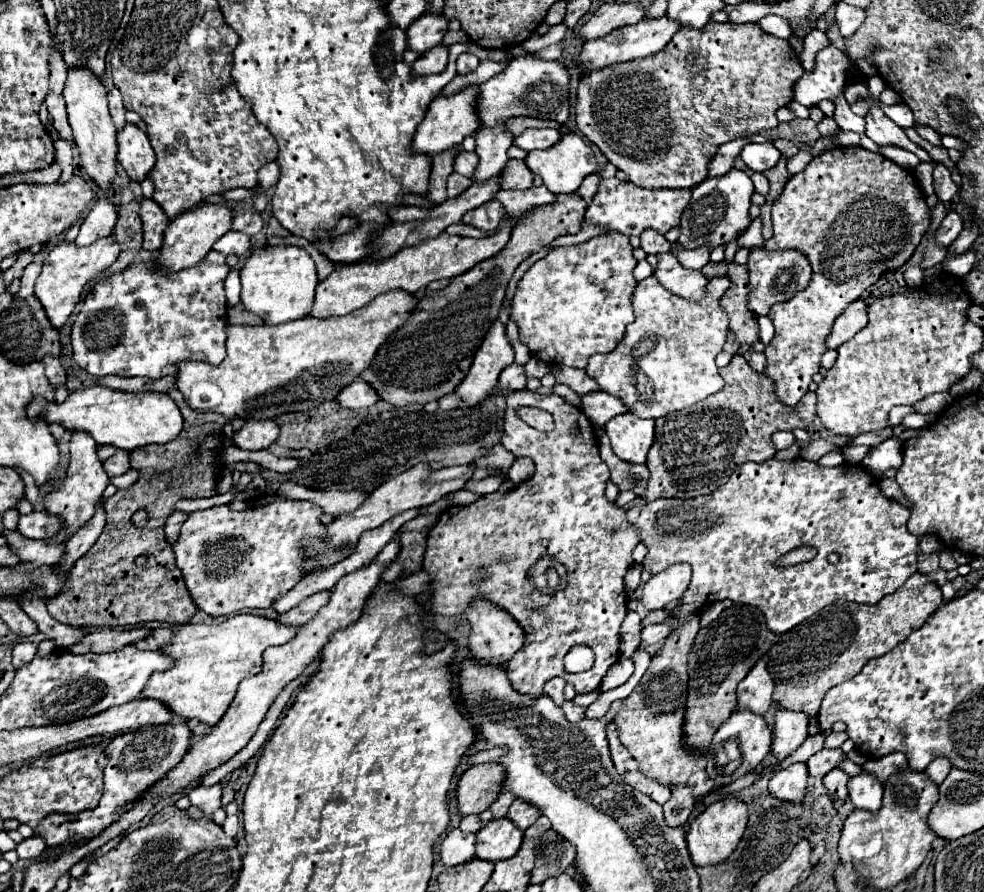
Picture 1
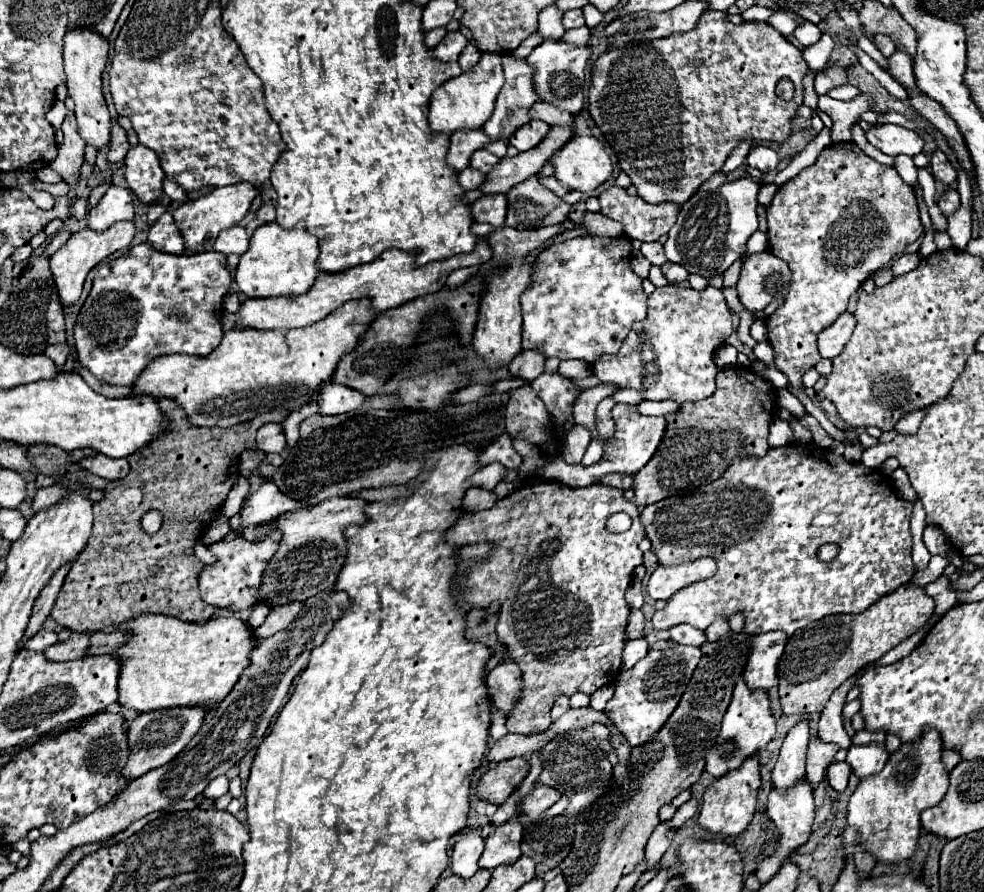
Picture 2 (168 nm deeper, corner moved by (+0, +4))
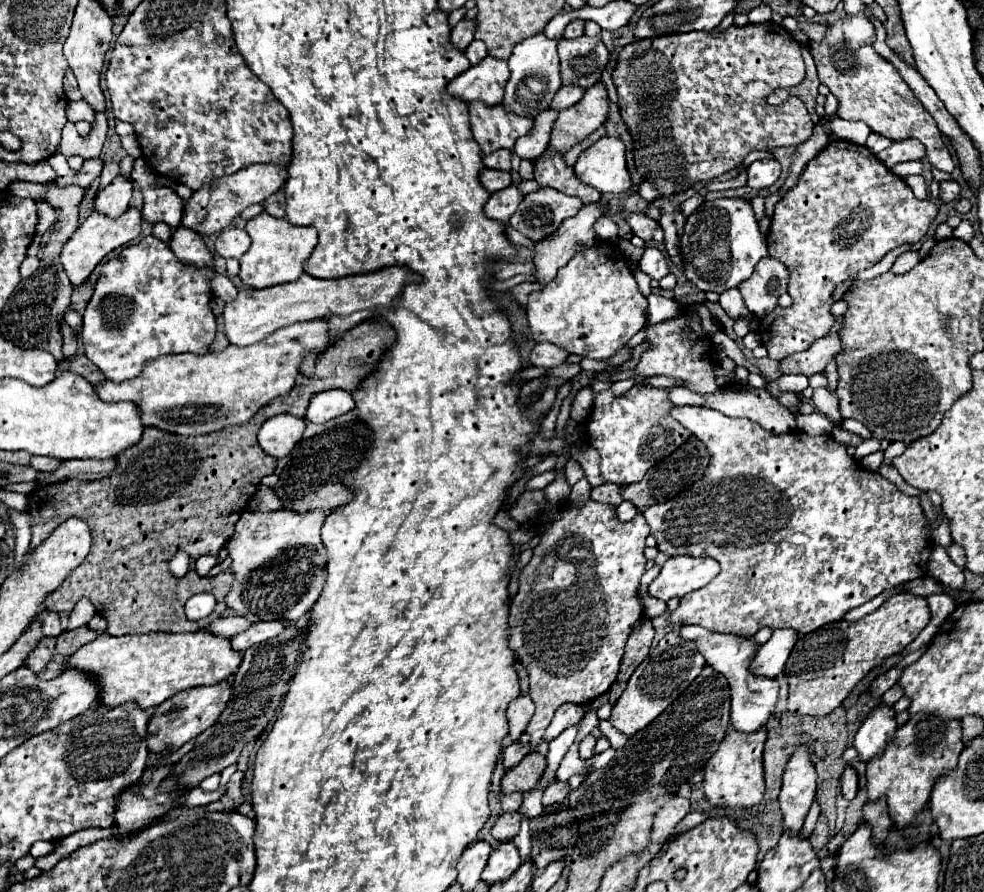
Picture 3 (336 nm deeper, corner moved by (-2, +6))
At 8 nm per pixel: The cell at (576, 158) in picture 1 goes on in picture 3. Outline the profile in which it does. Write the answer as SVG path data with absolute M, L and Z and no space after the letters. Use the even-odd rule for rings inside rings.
M611 136L601 138L579 156L575 174L601 194L625 194L633 186L627 170L625 144Z

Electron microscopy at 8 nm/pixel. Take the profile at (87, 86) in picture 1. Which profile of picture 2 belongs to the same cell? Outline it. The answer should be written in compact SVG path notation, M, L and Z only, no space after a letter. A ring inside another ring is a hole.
M67 32L63 44L63 60L65 60L65 74L67 74L67 90L71 100L75 102L75 116L79 126L79 136L95 146L97 150L109 144L109 130L111 130L111 116L107 110L107 102L101 90L101 74L107 64L107 50L109 42L95 32Z

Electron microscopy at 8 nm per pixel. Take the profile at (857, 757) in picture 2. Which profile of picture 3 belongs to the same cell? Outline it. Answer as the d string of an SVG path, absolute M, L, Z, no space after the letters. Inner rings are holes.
M875 706L855 734L853 746L859 752L859 758L863 762L869 762L873 756L881 754L885 744L891 742L895 730L895 710L891 706Z

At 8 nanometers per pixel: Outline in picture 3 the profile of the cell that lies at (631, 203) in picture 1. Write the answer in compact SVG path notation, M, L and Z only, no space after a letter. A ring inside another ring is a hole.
M631 214L627 218L627 224L631 226L633 234L643 238L643 240L651 240L653 238L653 230L659 228L659 222L655 222L653 218L649 218L645 214Z

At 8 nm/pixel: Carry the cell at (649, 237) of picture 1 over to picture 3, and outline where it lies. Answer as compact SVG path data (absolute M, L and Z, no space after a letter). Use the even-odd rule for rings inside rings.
M647 248L643 258L639 260L639 270L649 274L653 280L661 280L663 276L669 274L665 254L661 250L657 250L657 248Z

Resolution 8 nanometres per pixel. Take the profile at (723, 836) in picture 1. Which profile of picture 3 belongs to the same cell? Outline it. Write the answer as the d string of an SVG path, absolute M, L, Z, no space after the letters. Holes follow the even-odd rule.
M735 728L725 732L721 746L711 754L703 772L703 786L709 804L723 808L751 808L757 806L763 798L763 744L767 740L767 730L757 730L751 734L741 734Z

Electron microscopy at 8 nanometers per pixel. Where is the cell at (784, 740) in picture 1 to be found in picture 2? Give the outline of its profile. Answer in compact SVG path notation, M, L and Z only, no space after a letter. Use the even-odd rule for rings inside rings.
M797 722L785 736L777 764L773 768L773 786L779 790L789 788L805 778L805 758L809 742L809 722Z

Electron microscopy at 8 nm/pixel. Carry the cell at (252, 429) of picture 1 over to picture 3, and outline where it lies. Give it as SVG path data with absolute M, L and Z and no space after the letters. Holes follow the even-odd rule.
M279 414L269 418L259 430L259 446L265 454L273 458L287 456L293 446L301 440L305 432L305 420L291 416L291 414Z

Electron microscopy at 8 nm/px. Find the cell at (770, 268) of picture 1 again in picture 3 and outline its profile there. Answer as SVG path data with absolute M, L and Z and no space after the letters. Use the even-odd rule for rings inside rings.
M767 256L757 264L753 276L739 286L739 292L745 306L763 318L777 306L779 296L787 292L787 282L789 274L785 272L785 266Z

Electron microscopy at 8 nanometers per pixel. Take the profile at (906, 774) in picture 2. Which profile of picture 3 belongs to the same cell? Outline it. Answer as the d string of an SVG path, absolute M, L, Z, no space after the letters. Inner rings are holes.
M935 714L911 716L903 726L897 728L891 742L885 746L883 754L867 762L869 800L877 800L879 794L887 796L891 820L899 828L903 828L927 804L939 774L943 770L951 770L957 766L961 750L961 720L943 720Z

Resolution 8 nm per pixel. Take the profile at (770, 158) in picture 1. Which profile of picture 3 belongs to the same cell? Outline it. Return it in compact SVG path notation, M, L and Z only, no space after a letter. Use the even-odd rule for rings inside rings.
M775 158L757 160L747 170L747 186L755 190L769 188L779 178L779 174L781 174L781 164Z

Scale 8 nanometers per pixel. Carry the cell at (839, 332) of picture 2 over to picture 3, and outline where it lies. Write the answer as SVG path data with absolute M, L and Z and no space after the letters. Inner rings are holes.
M829 334L817 342L813 342L813 346L801 354L791 354L789 358L785 358L785 362L779 362L783 374L803 374L803 376L813 376L823 372L825 364L837 356L837 352L841 350L841 342L839 342L839 334Z

